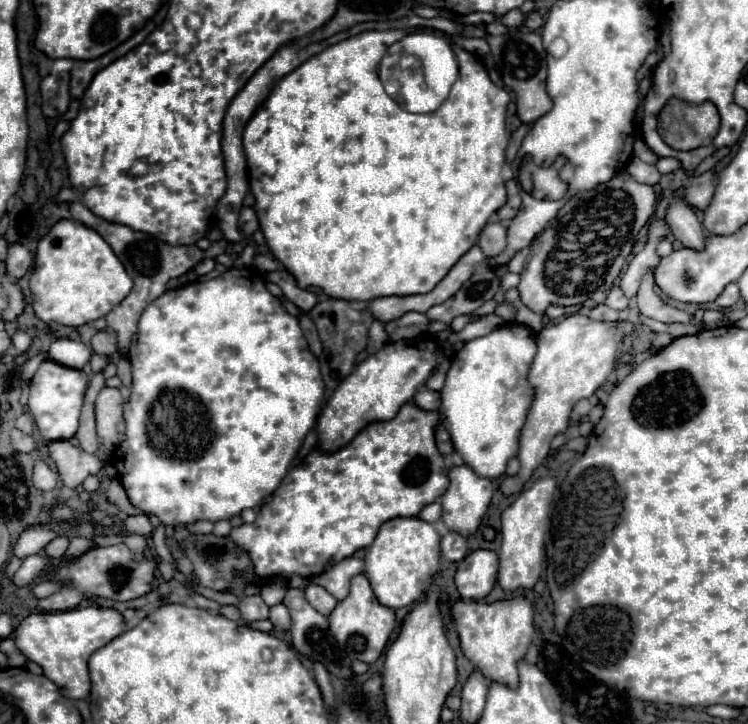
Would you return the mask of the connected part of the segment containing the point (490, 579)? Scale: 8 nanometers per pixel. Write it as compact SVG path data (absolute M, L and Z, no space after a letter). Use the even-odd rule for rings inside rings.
M494 550L470 552L456 570L454 582L462 598L482 600L490 594L498 572L498 554Z

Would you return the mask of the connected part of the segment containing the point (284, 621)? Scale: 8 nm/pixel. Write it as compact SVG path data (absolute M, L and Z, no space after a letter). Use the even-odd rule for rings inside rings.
M276 604L276 606L270 608L270 622L274 624L276 632L282 632L282 630L290 628L290 614L288 614L284 604Z

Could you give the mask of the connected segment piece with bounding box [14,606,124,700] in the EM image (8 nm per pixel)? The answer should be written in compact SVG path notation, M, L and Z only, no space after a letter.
M78 608L68 612L38 612L26 616L14 630L16 648L32 662L42 666L44 676L50 678L66 698L80 700L90 694L88 658L92 652L114 640L124 630L122 614L110 608Z

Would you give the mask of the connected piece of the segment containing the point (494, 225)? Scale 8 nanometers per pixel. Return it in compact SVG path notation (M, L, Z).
M490 222L484 226L484 230L480 232L478 238L478 246L484 252L484 256L496 256L506 248L506 228L502 226L502 222Z

